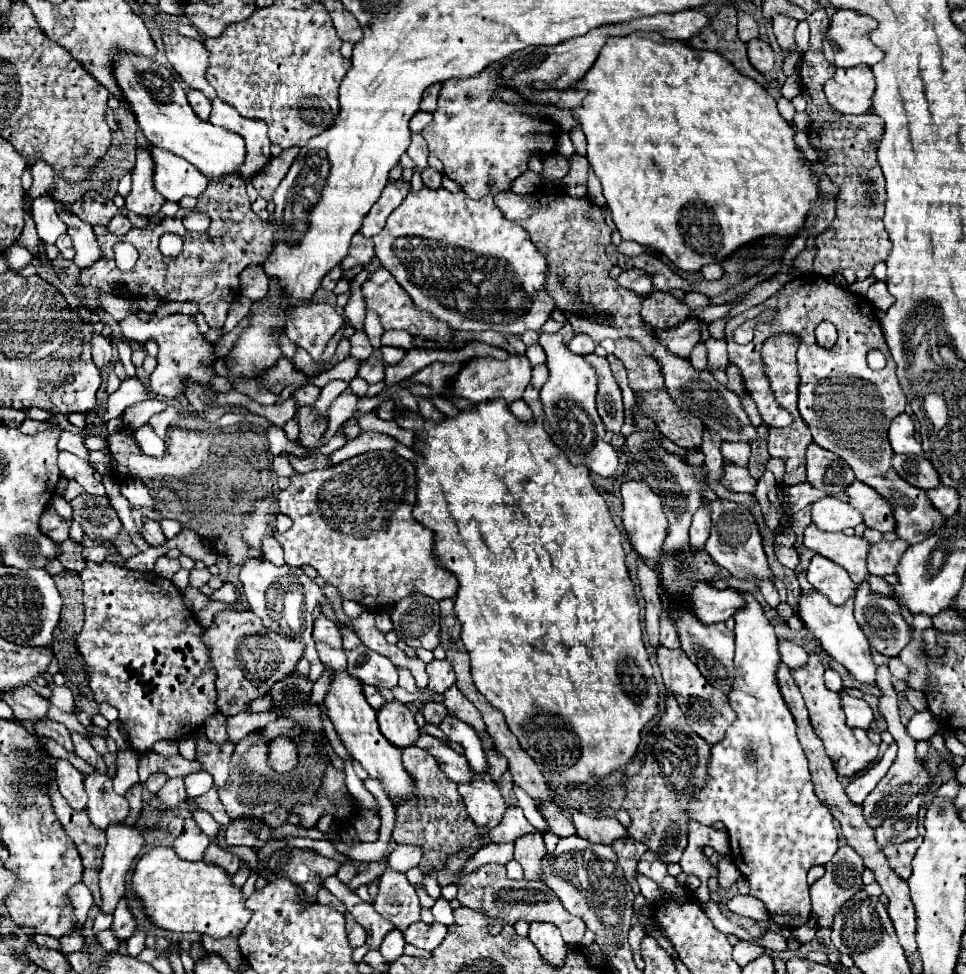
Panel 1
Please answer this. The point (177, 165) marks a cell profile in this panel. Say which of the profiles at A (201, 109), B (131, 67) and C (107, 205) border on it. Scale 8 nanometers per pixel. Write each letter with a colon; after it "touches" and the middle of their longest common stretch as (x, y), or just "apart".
A: apart
B: touches (182, 157)
C: apart

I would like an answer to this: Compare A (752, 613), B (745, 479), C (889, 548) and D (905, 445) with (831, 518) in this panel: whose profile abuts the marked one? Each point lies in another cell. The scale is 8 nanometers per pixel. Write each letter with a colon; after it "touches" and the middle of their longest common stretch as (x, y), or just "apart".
A: apart
B: apart
C: apart
D: apart

